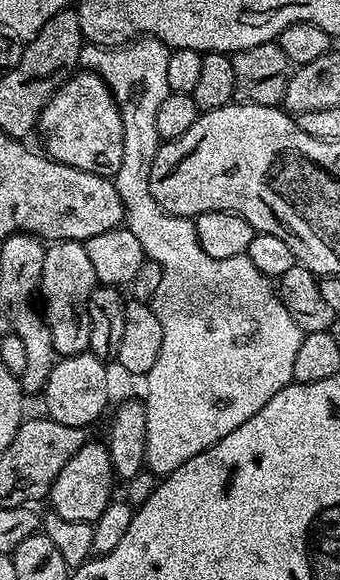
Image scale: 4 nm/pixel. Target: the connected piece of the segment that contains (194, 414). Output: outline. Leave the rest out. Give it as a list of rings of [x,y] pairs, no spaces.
[[[139,36],[129,42],[122,43],[120,46],[83,44],[78,57],[78,66],[83,71],[99,74],[102,77],[120,112],[120,120],[124,128],[124,156],[120,160],[120,172],[114,174],[112,181],[116,192],[120,192],[120,198],[126,206],[125,229],[130,230],[132,236],[136,236],[136,240],[140,240],[147,259],[160,264],[160,268],[164,272],[164,280],[160,280],[160,289],[148,304],[156,312],[156,320],[160,320],[160,328],[164,331],[164,340],[160,343],[160,356],[156,360],[156,364],[152,364],[152,368],[144,376],[144,382],[146,382],[146,395],[144,395],[146,403],[145,469],[157,476],[170,474],[176,468],[180,468],[180,464],[188,464],[188,460],[192,460],[192,456],[200,456],[200,452],[204,452],[215,446],[220,440],[224,440],[224,436],[228,436],[228,432],[240,428],[240,424],[244,424],[244,420],[252,420],[252,416],[256,416],[256,412],[260,412],[260,408],[264,408],[264,404],[268,404],[268,400],[272,400],[272,396],[276,396],[276,392],[280,392],[285,386],[289,386],[294,381],[292,363],[296,360],[296,352],[300,348],[303,336],[296,320],[292,320],[292,316],[288,316],[288,308],[284,308],[282,299],[278,297],[275,283],[262,275],[260,268],[256,268],[256,264],[252,264],[252,260],[246,253],[240,256],[232,256],[228,260],[216,260],[212,256],[208,256],[208,252],[204,252],[204,248],[200,248],[200,240],[196,236],[193,221],[189,218],[169,214],[164,208],[160,208],[160,204],[156,204],[156,200],[150,194],[150,165],[152,160],[156,160],[158,147],[164,141],[156,128],[156,112],[160,112],[160,104],[164,104],[166,97],[171,94],[168,88],[168,56],[170,52],[171,47],[160,39],[153,36]]]

